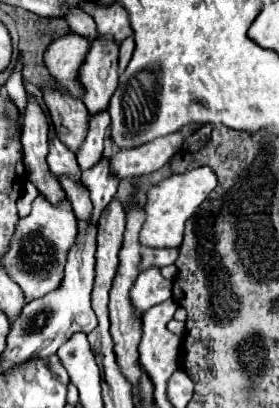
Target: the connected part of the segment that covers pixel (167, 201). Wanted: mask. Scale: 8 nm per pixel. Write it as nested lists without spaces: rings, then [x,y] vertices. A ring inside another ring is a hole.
[[[193,168],[183,174],[173,174],[147,190],[147,202],[143,206],[145,224],[141,228],[141,244],[149,246],[149,248],[141,248],[139,270],[147,270],[153,266],[163,268],[177,260],[179,252],[171,250],[171,248],[181,246],[181,242],[183,242],[181,234],[185,230],[185,222],[197,212],[201,202],[209,196],[209,192],[215,186],[217,186],[217,176],[209,168]]]

